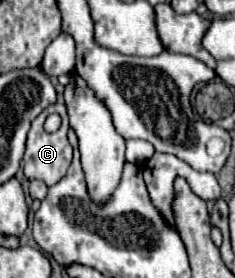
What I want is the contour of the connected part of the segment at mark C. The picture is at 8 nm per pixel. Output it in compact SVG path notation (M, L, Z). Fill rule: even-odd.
M56 102L56 104L52 104L52 106L48 106L46 110L42 110L40 112L40 116L32 122L32 128L30 128L30 132L28 132L28 140L26 140L26 152L24 152L24 174L26 174L26 178L28 180L32 180L32 178L36 178L36 180L42 180L44 184L48 184L48 186L54 186L64 174L66 174L66 170L68 170L68 166L70 166L70 162L72 162L72 146L70 146L70 142L68 142L68 112L66 112L66 106L62 104L62 102ZM52 112L58 112L60 116L62 116L62 126L60 126L60 130L58 132L54 132L54 134L48 134L48 132L44 132L44 120L46 120L46 116L48 114L52 114Z

